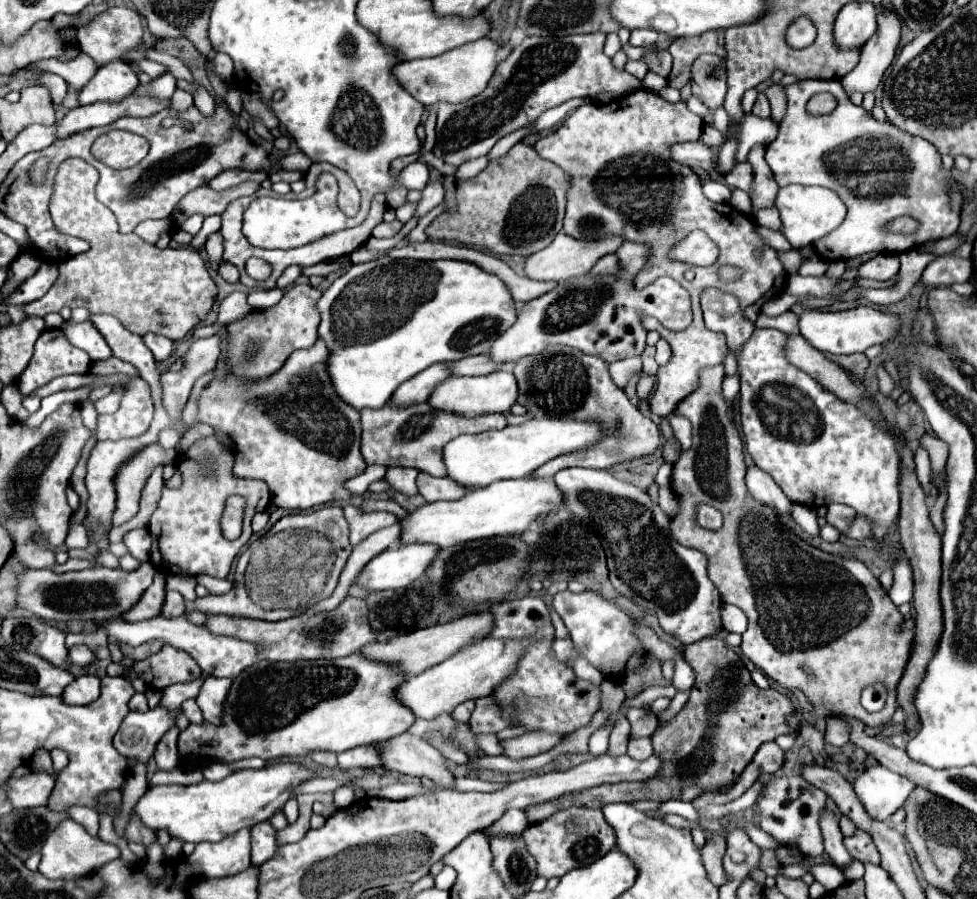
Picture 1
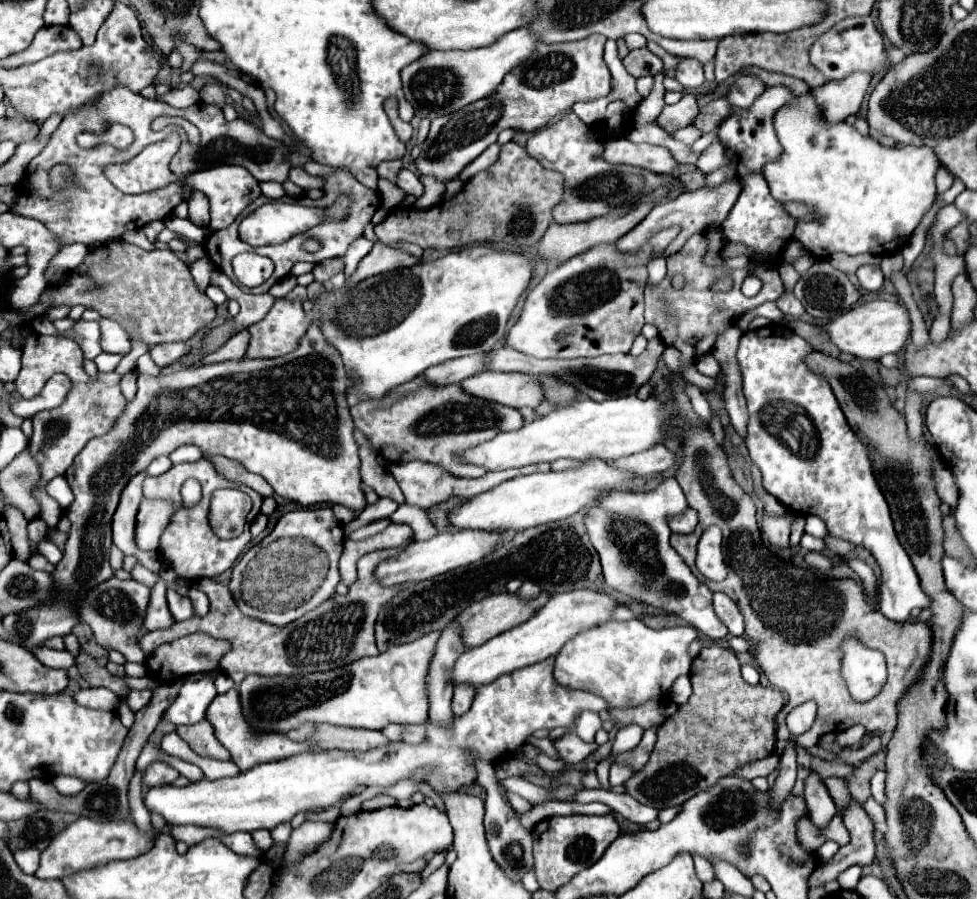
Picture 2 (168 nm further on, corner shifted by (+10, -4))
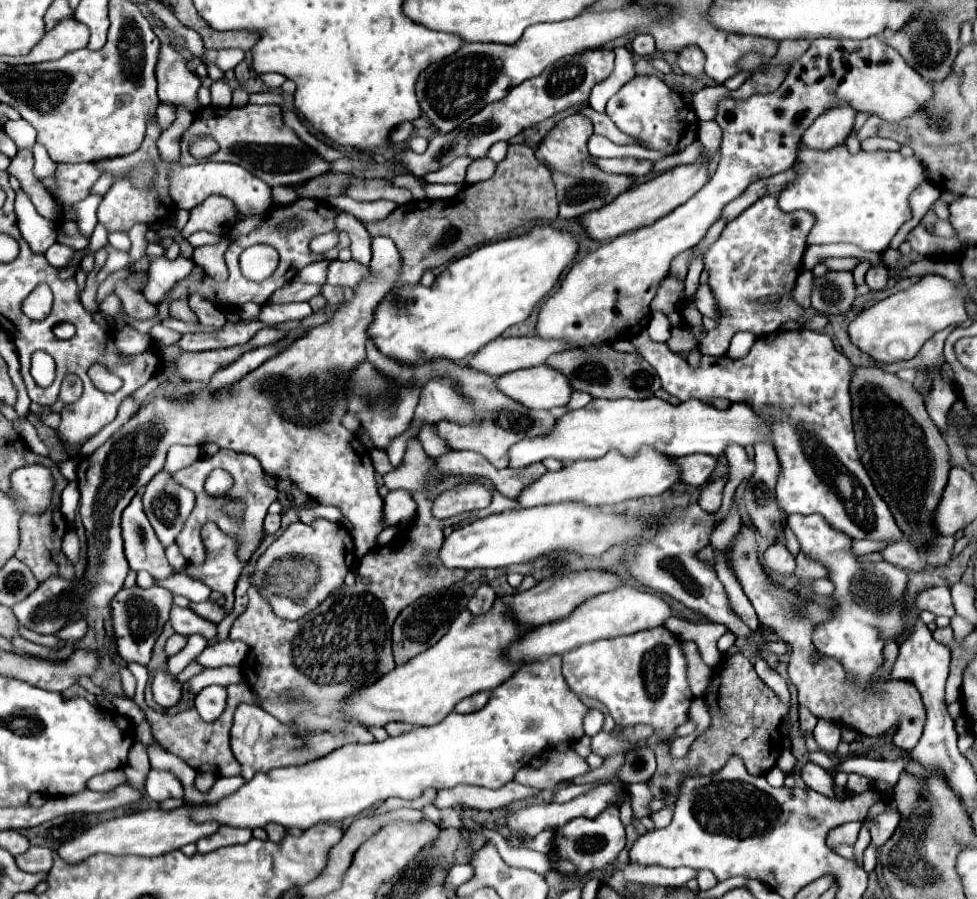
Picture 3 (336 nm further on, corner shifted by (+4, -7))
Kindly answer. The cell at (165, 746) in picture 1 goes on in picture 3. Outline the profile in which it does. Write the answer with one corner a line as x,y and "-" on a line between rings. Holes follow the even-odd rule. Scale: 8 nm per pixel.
152,769
146,779
146,795
152,797
154,801
164,801
168,797
184,797
184,787
182,781
170,773
170,771
160,771

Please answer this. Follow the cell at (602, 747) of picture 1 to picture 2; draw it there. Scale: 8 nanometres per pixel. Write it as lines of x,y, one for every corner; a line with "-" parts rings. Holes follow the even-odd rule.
582,712
578,722
576,722
576,728
574,732
584,740
584,742
592,742
594,740
594,734
602,728
602,720
598,718
596,712

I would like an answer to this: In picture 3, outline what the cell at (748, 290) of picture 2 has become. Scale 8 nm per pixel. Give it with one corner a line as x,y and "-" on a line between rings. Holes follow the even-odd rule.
766,195
724,227
718,241
704,255
704,265
710,271
708,285
712,287
724,317
718,319
718,327
708,331
700,341
698,349
702,355
720,357
726,353
734,333
750,331
760,337
804,313
804,309
792,299
790,291
802,269
806,235
812,225
814,217
808,211
786,213
778,207
776,195
-
766,295
778,295
780,301
768,305
752,303

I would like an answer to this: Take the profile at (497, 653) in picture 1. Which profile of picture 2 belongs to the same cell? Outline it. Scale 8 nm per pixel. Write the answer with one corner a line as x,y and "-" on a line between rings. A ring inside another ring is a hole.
572,590
564,594
554,594
550,602
540,612
536,612
530,620
514,626
510,632
498,634
480,648
468,648
454,666
454,682
456,684
466,682
478,688
494,682
494,678
498,678
500,674
556,656
560,648
566,644
566,640
574,638
578,632
590,626
600,626
602,622
610,622
616,606
618,604
614,598
594,590

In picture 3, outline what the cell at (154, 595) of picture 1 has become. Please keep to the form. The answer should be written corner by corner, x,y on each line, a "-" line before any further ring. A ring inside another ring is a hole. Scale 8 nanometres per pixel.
172,605
172,609
170,609
170,625
180,635
202,633
206,639
212,639
216,635
214,623
202,621
202,617
196,617
190,609
182,609
178,605

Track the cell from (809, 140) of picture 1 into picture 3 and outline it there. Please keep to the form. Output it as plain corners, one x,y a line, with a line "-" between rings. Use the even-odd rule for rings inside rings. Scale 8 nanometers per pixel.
844,143
828,151
800,145
792,169
796,173
796,179
782,189
782,193
778,195
778,205
782,211
804,209
814,215
814,227
808,235
808,245
852,243
864,251
876,251
876,253
886,251
898,229
912,219
910,195
922,183
928,183
926,169
920,161
916,161
914,155
904,157
902,153
894,153
894,151
862,151
862,149
858,153
850,153

